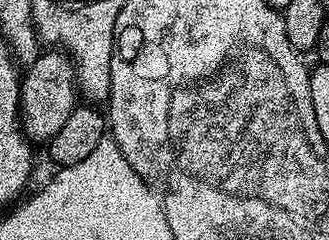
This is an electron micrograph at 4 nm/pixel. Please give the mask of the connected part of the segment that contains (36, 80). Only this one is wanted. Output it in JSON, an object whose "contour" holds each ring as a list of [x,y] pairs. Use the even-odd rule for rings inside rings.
{"contour":[[[46,48],[39,53],[33,64],[25,67],[20,81],[22,99],[18,108],[26,136],[35,143],[49,143],[50,139],[56,136],[56,132],[60,132],[60,127],[67,122],[68,116],[72,116],[75,106],[79,105],[76,63],[61,49]]]}

